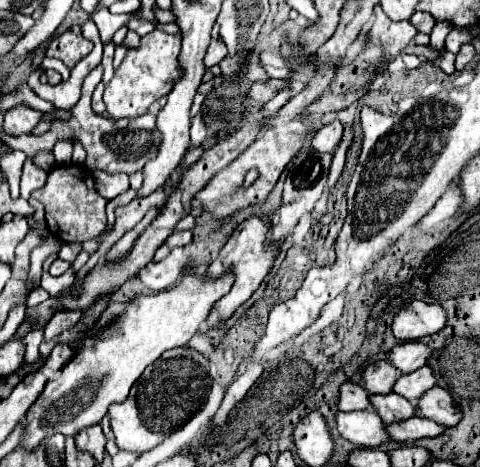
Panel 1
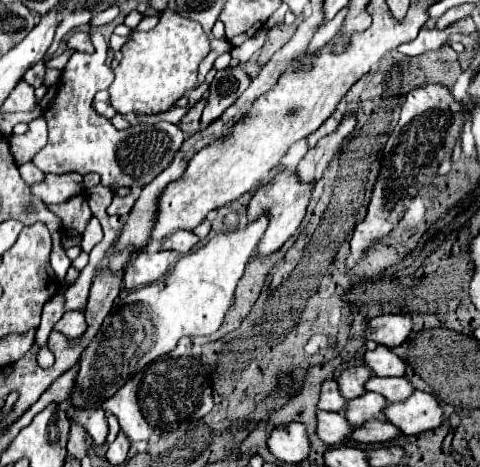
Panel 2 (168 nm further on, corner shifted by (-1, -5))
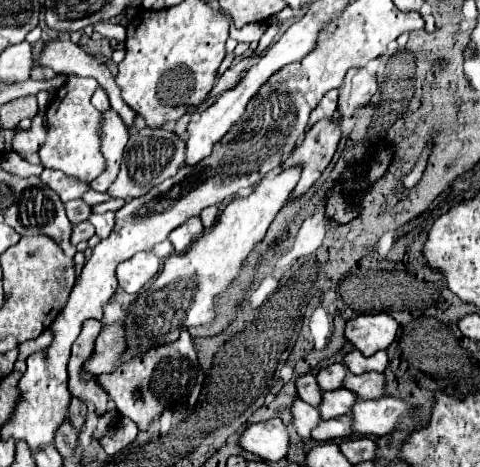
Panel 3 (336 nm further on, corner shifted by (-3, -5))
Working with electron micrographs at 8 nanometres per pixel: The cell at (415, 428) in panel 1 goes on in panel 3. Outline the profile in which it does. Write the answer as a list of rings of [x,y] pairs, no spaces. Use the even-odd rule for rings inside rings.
[[[338,417],[334,421],[322,421],[322,425],[318,425],[318,429],[314,431],[314,439],[316,441],[334,441],[334,439],[344,439],[350,437],[352,431],[352,417]]]

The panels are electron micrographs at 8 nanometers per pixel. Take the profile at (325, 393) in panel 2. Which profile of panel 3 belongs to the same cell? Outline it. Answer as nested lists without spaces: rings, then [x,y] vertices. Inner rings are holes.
[[[312,373],[302,375],[302,377],[296,381],[296,389],[298,389],[300,399],[302,399],[302,401],[306,401],[308,405],[318,407],[318,405],[322,403],[322,389],[318,387],[316,375],[312,375]]]

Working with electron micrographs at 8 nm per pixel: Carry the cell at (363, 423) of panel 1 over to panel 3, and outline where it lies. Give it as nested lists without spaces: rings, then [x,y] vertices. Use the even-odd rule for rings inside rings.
[[[296,399],[294,405],[292,405],[292,415],[296,419],[296,431],[300,437],[304,439],[310,439],[310,433],[312,429],[316,429],[322,421],[320,417],[320,411],[318,407],[312,407],[312,405],[306,405],[302,399]]]

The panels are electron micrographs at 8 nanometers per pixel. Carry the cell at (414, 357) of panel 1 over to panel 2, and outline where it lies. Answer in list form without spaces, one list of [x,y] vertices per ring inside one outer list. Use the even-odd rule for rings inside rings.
[[[376,345],[376,349],[366,351],[364,353],[364,365],[378,377],[404,375],[404,361],[384,345]]]

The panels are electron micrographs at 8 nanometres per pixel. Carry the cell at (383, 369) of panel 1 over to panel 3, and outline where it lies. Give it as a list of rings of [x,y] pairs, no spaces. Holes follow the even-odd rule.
[[[334,363],[334,365],[330,365],[318,373],[318,385],[322,385],[324,391],[336,391],[344,385],[346,375],[348,375],[346,365]]]

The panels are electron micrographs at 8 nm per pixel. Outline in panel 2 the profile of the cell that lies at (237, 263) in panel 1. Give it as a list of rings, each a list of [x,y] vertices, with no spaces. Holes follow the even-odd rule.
[[[280,171],[270,183],[262,185],[254,197],[250,199],[250,205],[248,205],[248,219],[256,219],[258,215],[262,215],[264,211],[270,213],[270,223],[268,223],[268,229],[264,233],[264,237],[260,239],[258,243],[258,255],[260,257],[266,257],[270,253],[274,253],[278,247],[282,247],[282,243],[286,239],[290,239],[296,229],[300,227],[300,221],[304,219],[306,215],[306,207],[310,203],[310,195],[314,191],[316,185],[304,185],[302,181],[296,181],[296,171]]]

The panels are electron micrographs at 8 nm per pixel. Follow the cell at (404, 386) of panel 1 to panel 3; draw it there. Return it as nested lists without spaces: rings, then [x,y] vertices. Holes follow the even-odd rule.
[[[372,371],[362,375],[350,373],[350,377],[346,377],[344,381],[344,387],[358,393],[360,399],[382,399],[388,395],[386,377],[382,373],[372,373]]]

